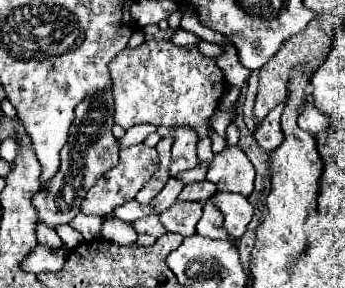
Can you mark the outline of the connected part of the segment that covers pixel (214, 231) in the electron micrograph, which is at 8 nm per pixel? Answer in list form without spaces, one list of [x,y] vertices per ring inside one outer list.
[[[208,199],[204,201],[204,213],[196,225],[196,233],[208,239],[230,239],[230,235],[226,235],[224,231],[224,221],[222,221],[222,213],[216,209],[216,205]]]

